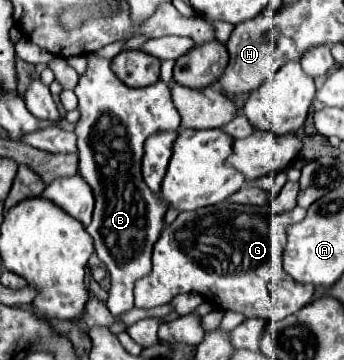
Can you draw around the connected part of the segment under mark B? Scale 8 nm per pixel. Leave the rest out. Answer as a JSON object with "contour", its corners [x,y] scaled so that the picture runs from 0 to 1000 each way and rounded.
{"contour":[[[253,153],[253,169],[253,203],[218,242],[235,314],[218,353],[230,486],[265,514],[276,547],[270,614],[253,647],[270,658],[276,703],[323,769],[311,853],[328,881],[352,881],[387,858],[392,781],[439,753],[439,697],[474,642],[480,592],[491,581],[485,564],[462,553],[462,536],[416,508],[416,408],[433,375],[515,364],[526,331],[480,231],[456,225],[410,247],[381,247],[328,208],[311,164]]]}

